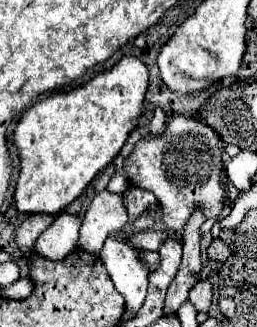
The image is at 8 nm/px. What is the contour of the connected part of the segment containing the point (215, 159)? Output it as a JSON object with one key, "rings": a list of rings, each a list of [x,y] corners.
{"rings":[[[173,116],[167,122],[163,136],[147,136],[141,140],[133,154],[125,160],[125,172],[131,186],[139,186],[157,196],[161,204],[161,220],[167,232],[183,234],[183,226],[195,210],[201,210],[207,218],[221,214],[225,192],[221,188],[219,172],[223,164],[219,134],[203,124],[203,120]]]}

